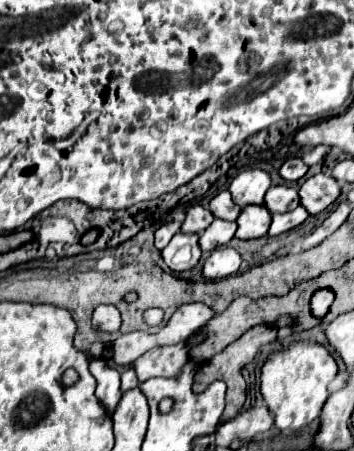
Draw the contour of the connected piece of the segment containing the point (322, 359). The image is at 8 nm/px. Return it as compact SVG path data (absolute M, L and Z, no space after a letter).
M297 342L283 352L271 354L261 370L261 394L269 412L275 416L275 426L279 430L299 430L311 424L327 400L327 386L335 376L335 358L321 344Z

